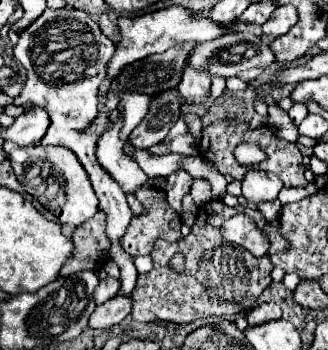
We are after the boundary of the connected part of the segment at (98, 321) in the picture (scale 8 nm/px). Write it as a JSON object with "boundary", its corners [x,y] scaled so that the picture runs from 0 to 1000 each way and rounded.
{"boundary":[[[348,846],[323,869],[293,874],[287,897],[274,903],[274,937],[335,937],[366,926],[402,886],[402,846]]]}

